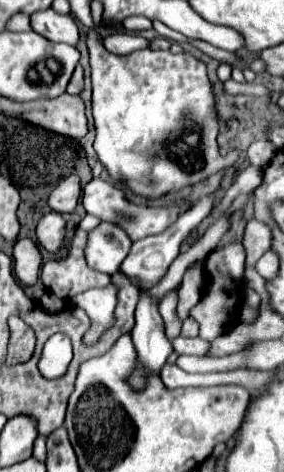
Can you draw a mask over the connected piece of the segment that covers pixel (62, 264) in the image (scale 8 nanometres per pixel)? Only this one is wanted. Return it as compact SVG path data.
M77 229L75 237L71 239L71 253L61 261L47 261L43 265L41 279L45 289L57 293L57 297L67 297L71 293L83 293L91 287L105 287L109 285L111 277L95 271L85 261L85 243L87 231Z

